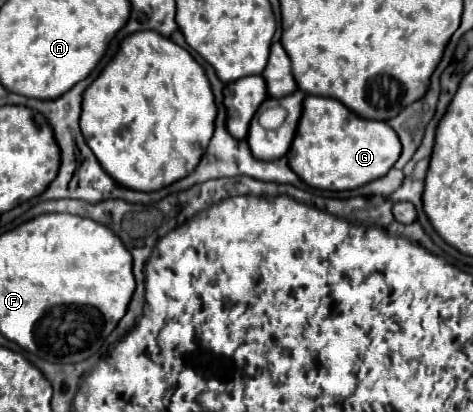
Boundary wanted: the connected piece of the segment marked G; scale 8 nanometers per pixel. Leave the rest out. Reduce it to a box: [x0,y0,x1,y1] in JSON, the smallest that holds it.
[287,95,399,191]

